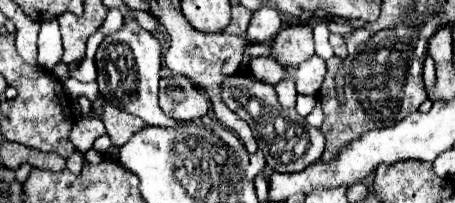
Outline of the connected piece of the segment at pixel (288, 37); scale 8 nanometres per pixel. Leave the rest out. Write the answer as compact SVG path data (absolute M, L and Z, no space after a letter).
M296 24L278 32L274 42L274 58L282 64L300 64L314 56L314 38L312 24Z

